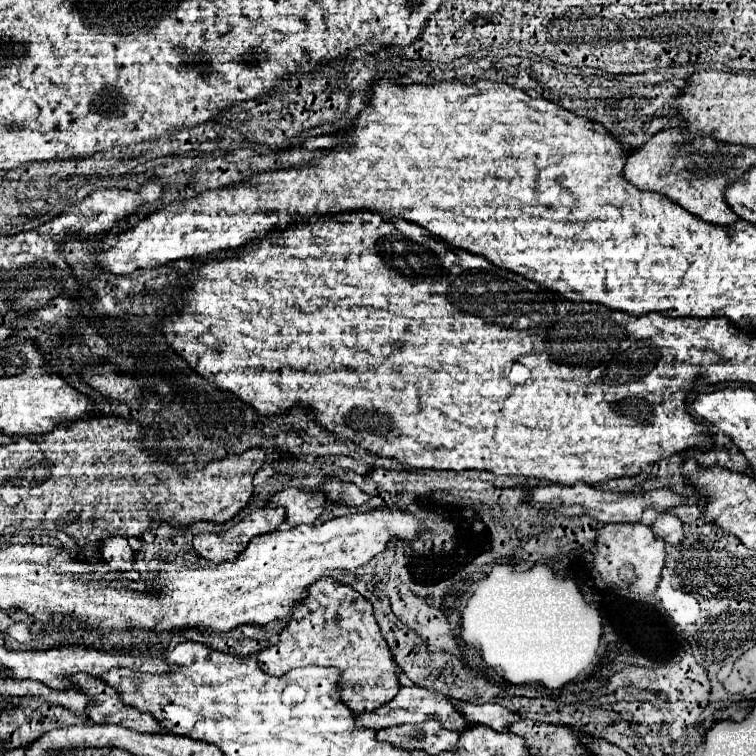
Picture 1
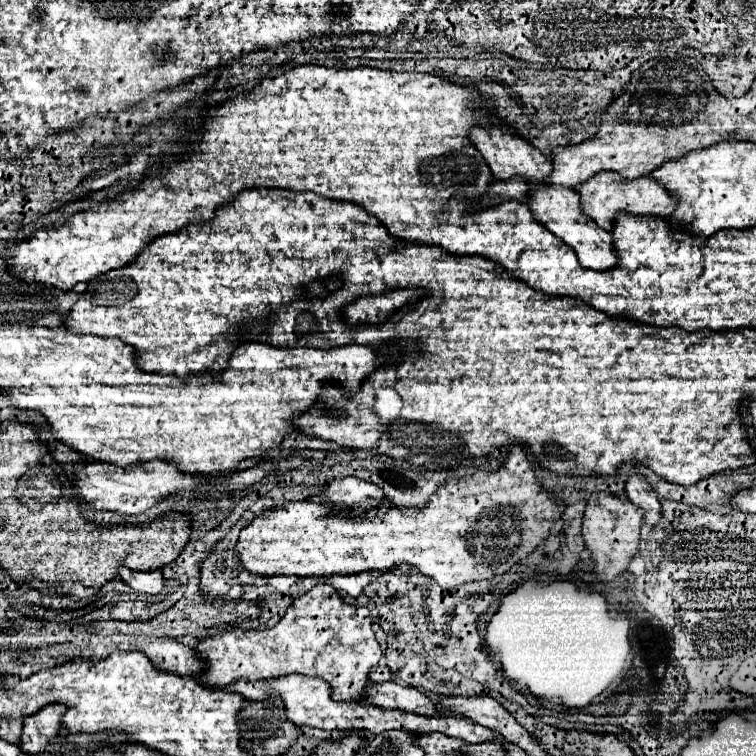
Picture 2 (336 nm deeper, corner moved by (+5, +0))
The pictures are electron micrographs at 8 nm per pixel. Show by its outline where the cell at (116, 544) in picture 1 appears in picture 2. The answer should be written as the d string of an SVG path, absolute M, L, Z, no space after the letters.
M122 568L120 570L120 578L134 588L136 592L144 592L144 594L160 594L164 590L164 576L160 570L152 570L152 572L136 572L130 568Z

